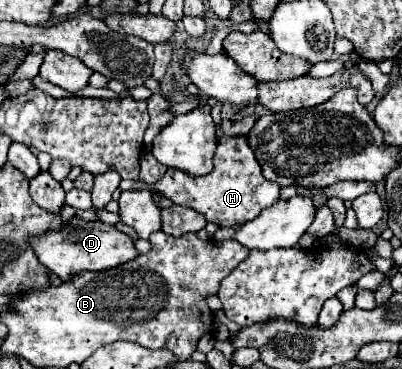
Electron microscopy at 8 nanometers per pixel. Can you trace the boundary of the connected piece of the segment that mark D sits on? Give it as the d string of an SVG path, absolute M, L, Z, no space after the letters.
M73 218L59 232L47 232L31 238L31 246L43 266L47 266L53 274L57 274L63 282L71 280L75 274L83 270L101 272L117 268L139 256L133 240L119 232L115 226L107 226L103 222L85 222L81 218Z

